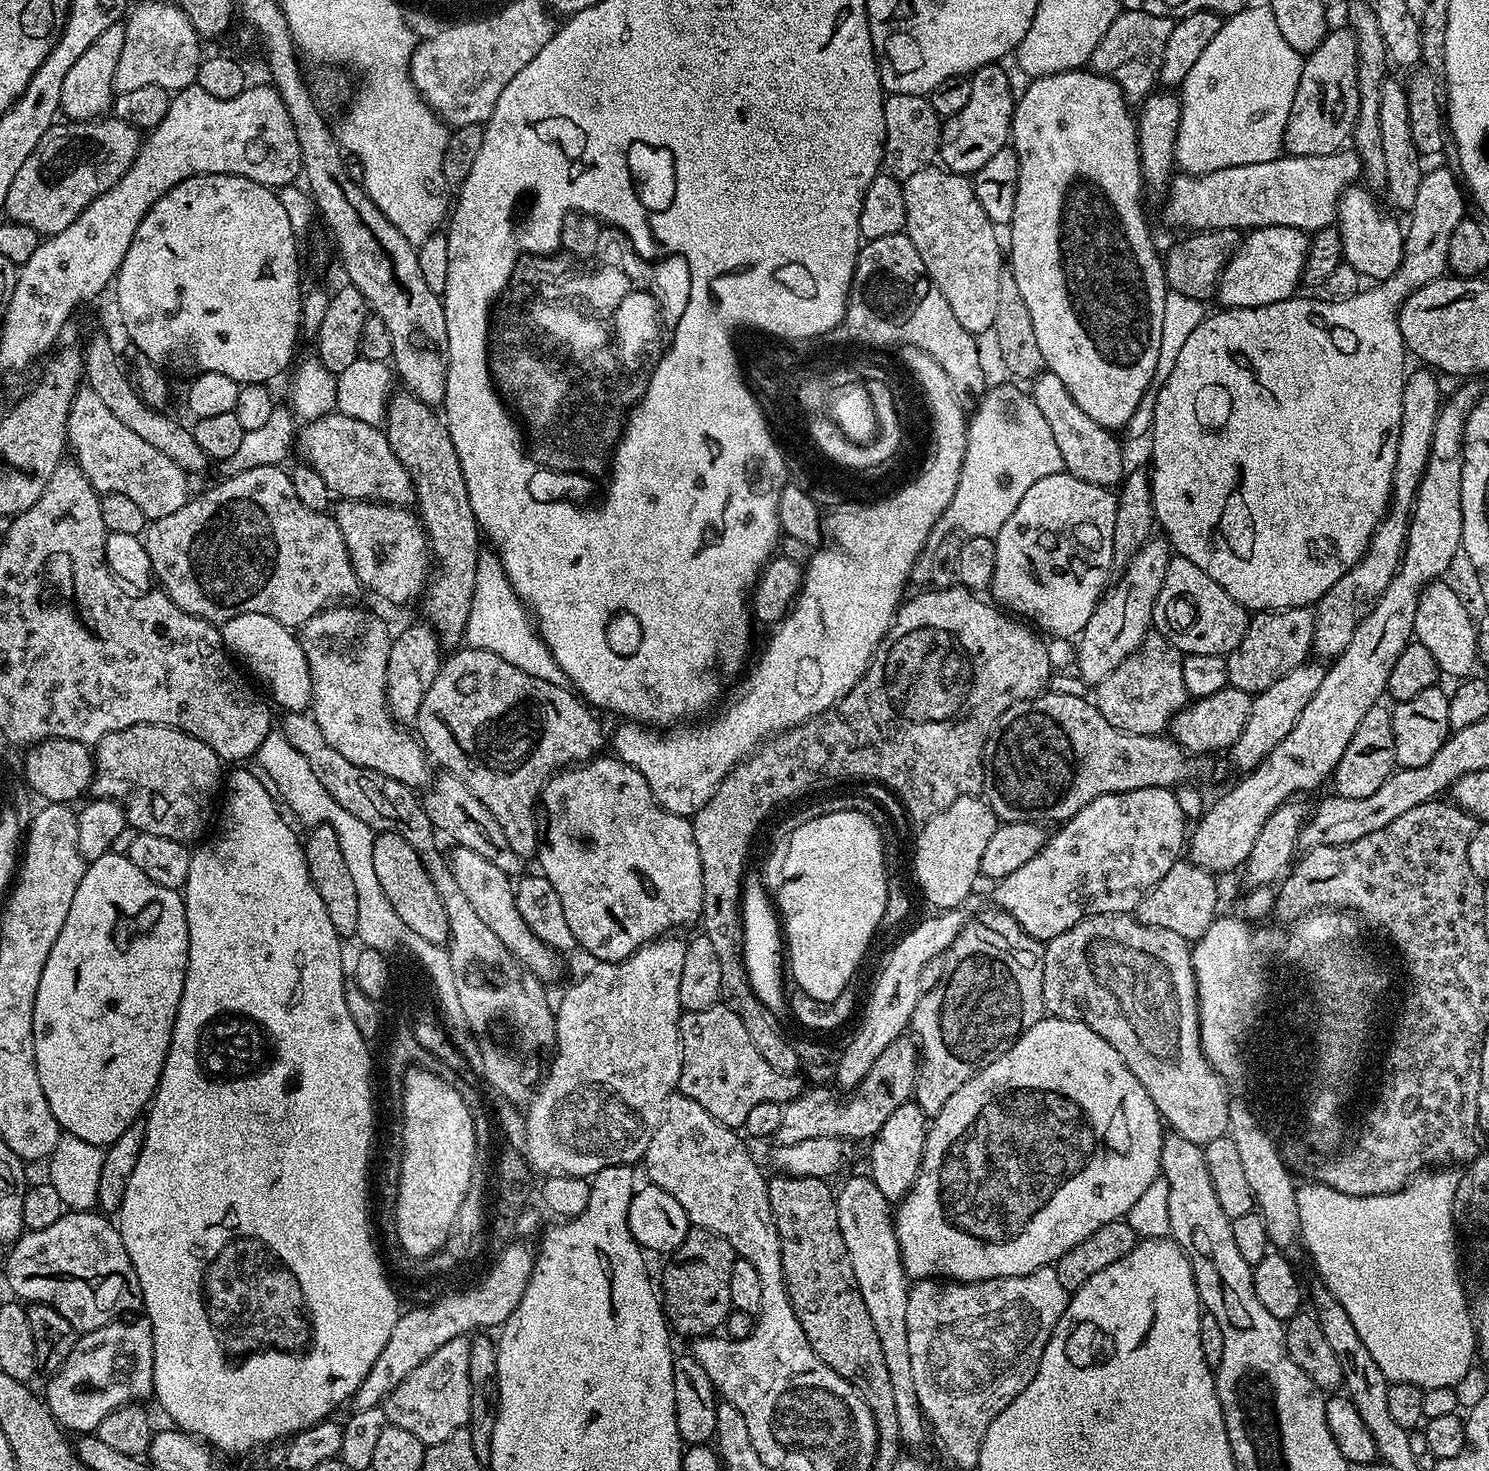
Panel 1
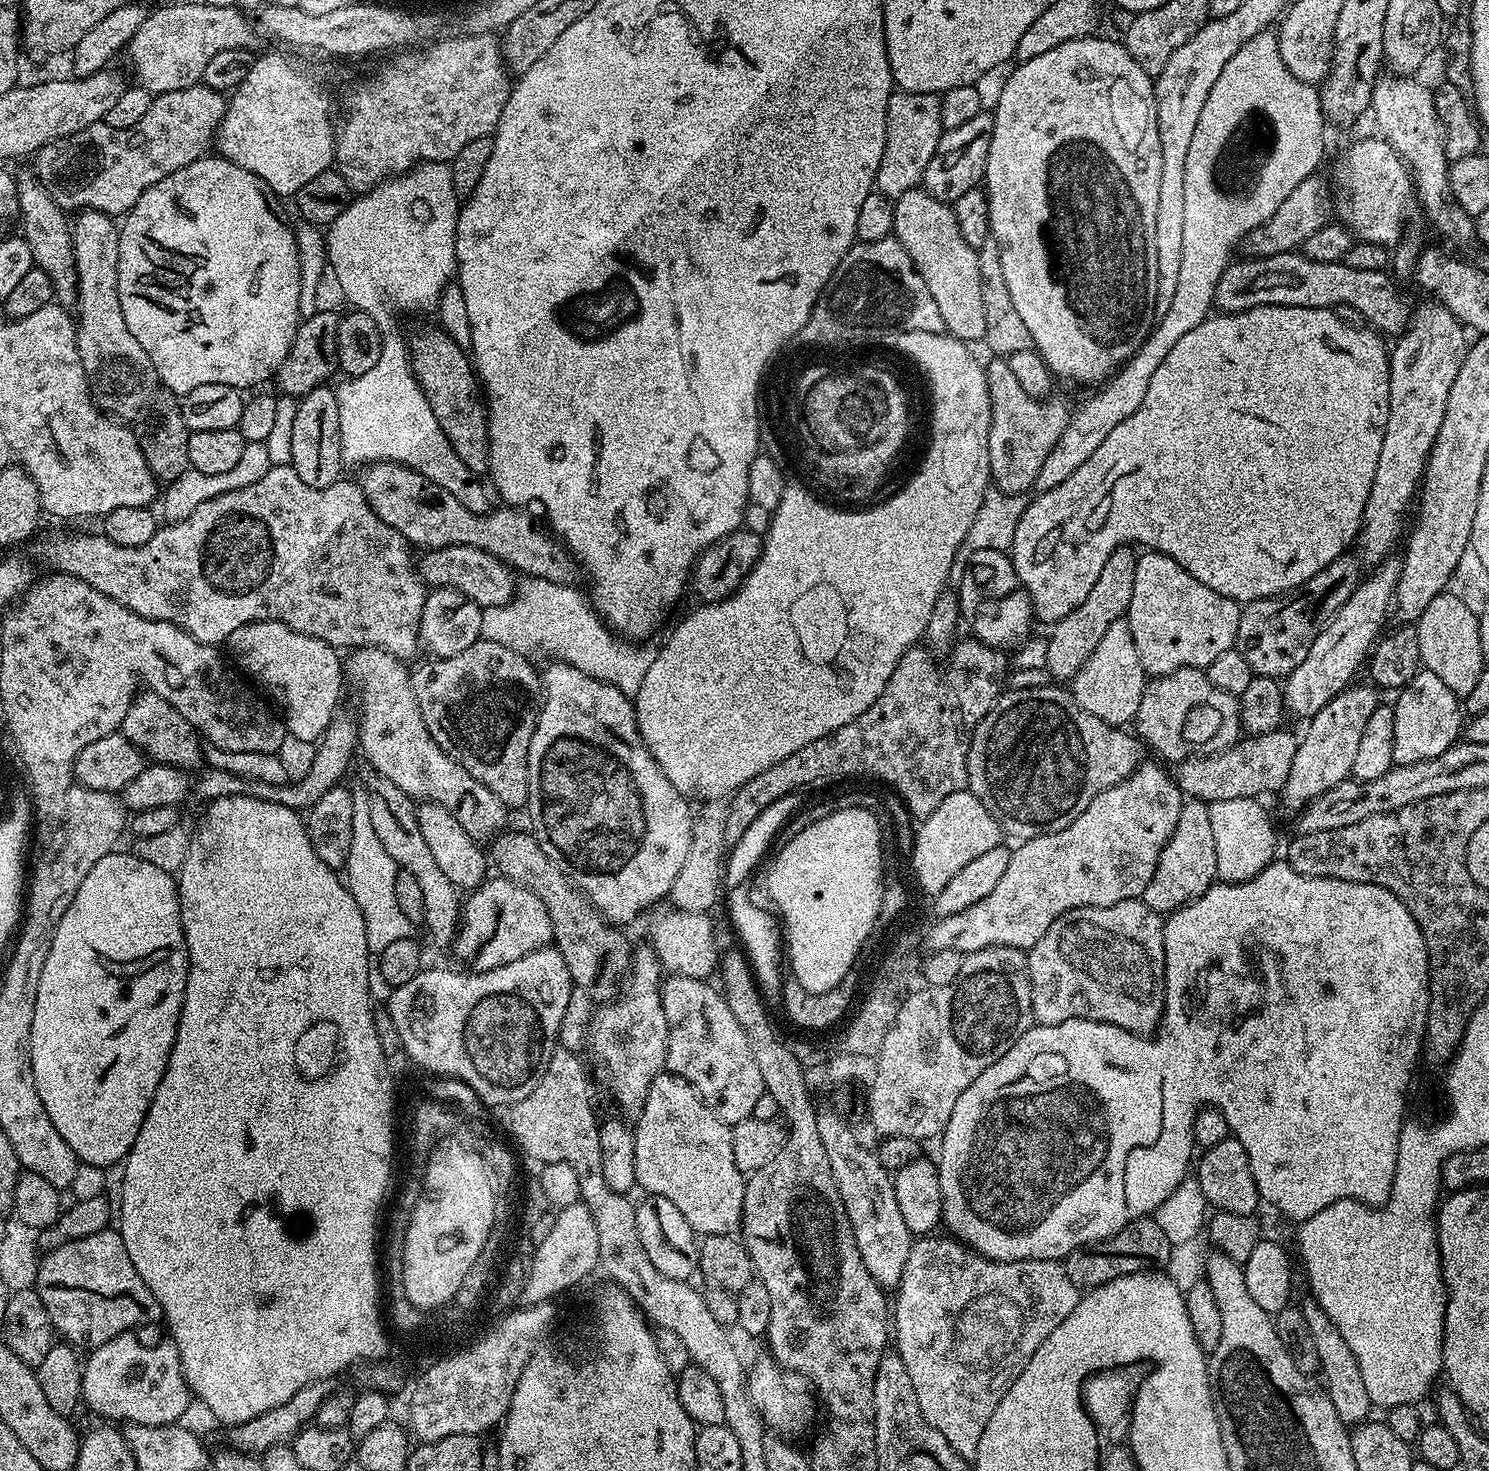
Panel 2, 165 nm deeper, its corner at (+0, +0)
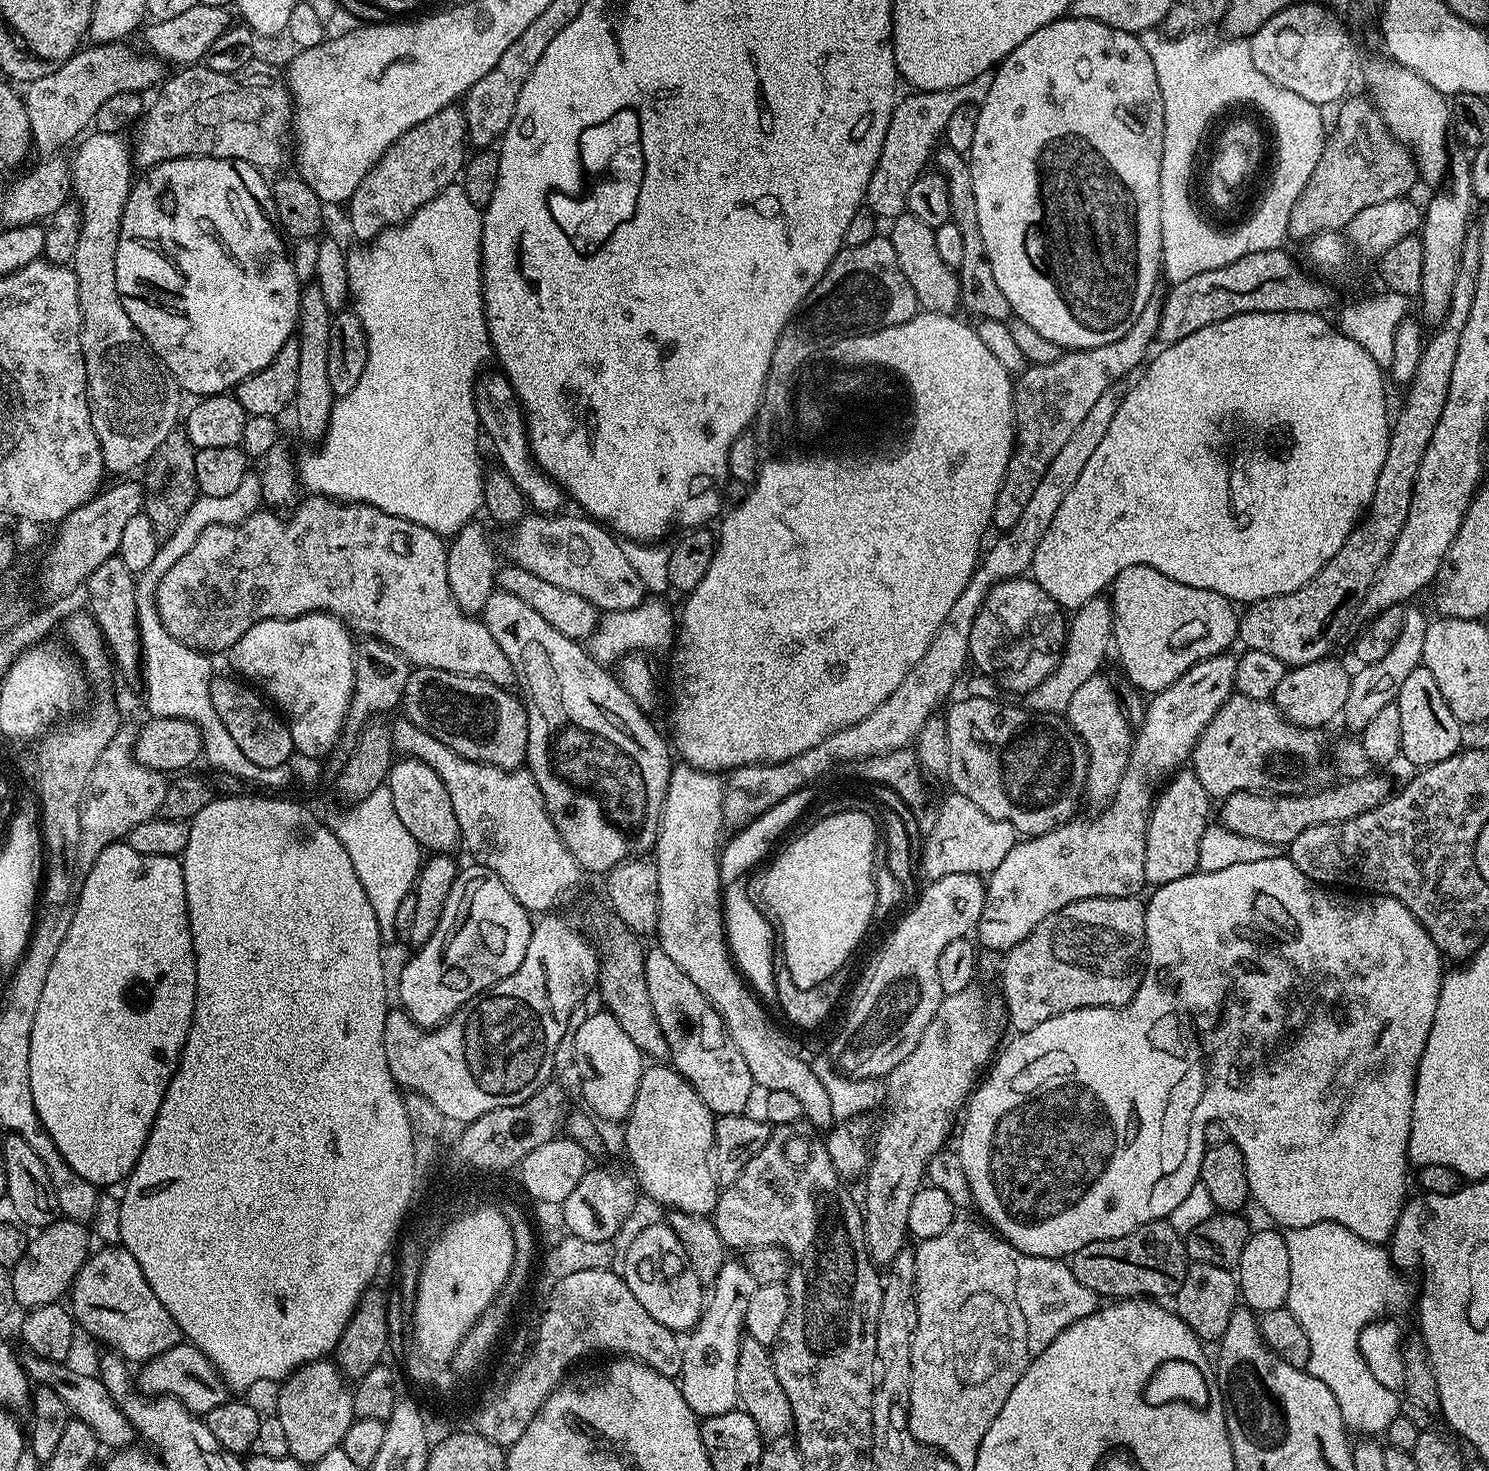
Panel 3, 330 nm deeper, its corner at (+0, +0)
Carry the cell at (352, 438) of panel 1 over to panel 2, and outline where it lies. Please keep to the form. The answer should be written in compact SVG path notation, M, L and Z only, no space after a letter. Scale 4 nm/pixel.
M382 460L367 465L363 471L358 483L366 502L370 502L374 514L378 514L386 526L394 526L409 545L420 547L420 550L467 544L478 546L527 576L569 586L577 583L578 564L572 553L523 507L499 506L487 512L471 512L458 502L458 498L454 498L454 494L450 494L450 490L442 490L442 486L430 482L430 478L412 468Z

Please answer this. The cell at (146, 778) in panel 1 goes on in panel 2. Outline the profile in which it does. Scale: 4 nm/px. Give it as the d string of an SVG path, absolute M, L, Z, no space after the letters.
M147 690L137 694L132 699L130 710L126 710L126 718L122 718L118 731L153 764L189 770L201 767L201 737L192 729L190 722L186 722L186 718L182 718L182 714L178 714L178 710L174 710L174 706L170 706L170 702L166 702L166 698L158 694Z

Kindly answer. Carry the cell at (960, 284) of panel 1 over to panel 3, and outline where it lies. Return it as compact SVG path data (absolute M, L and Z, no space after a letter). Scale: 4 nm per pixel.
M907 210L895 217L891 224L890 239L894 254L898 254L898 266L902 274L906 274L906 282L914 286L917 305L926 312L955 313L956 304L958 308L961 303L960 278L953 268L942 262L938 250L934 250L934 229L926 226L926 222L914 218Z

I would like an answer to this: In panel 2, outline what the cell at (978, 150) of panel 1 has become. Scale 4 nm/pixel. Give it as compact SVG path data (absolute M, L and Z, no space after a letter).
M981 110L978 118L970 118L970 122L965 122L963 126L945 130L940 135L938 150L934 150L934 158L930 158L930 166L926 166L922 181L924 191L944 204L952 204L962 198L966 190L977 187L984 178L991 137L992 112L988 110Z

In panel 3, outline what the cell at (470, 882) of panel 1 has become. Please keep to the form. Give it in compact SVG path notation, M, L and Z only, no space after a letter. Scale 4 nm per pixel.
M411 758L397 759L388 771L386 787L390 790L390 798L394 798L394 811L398 813L398 819L406 830L410 830L410 834L414 834L421 849L432 854L448 854L455 844L461 843L458 817L454 815L450 794L446 794L442 778L438 778L426 762Z

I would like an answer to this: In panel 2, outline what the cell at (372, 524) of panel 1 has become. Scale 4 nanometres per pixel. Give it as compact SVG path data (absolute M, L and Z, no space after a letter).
M446 546L423 553L424 561L419 561L418 571L427 587L456 588L466 598L473 600L479 608L503 608L512 598L514 591L513 571L499 557L482 550L478 546Z

